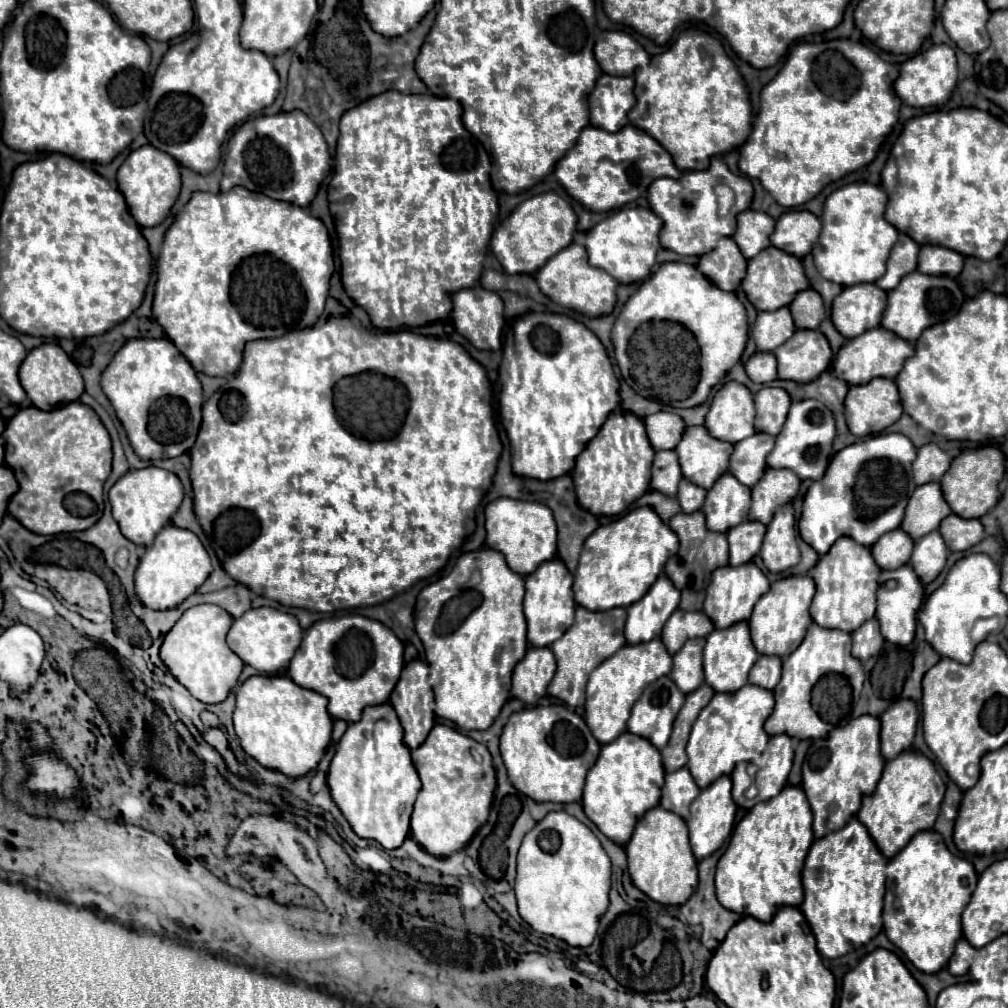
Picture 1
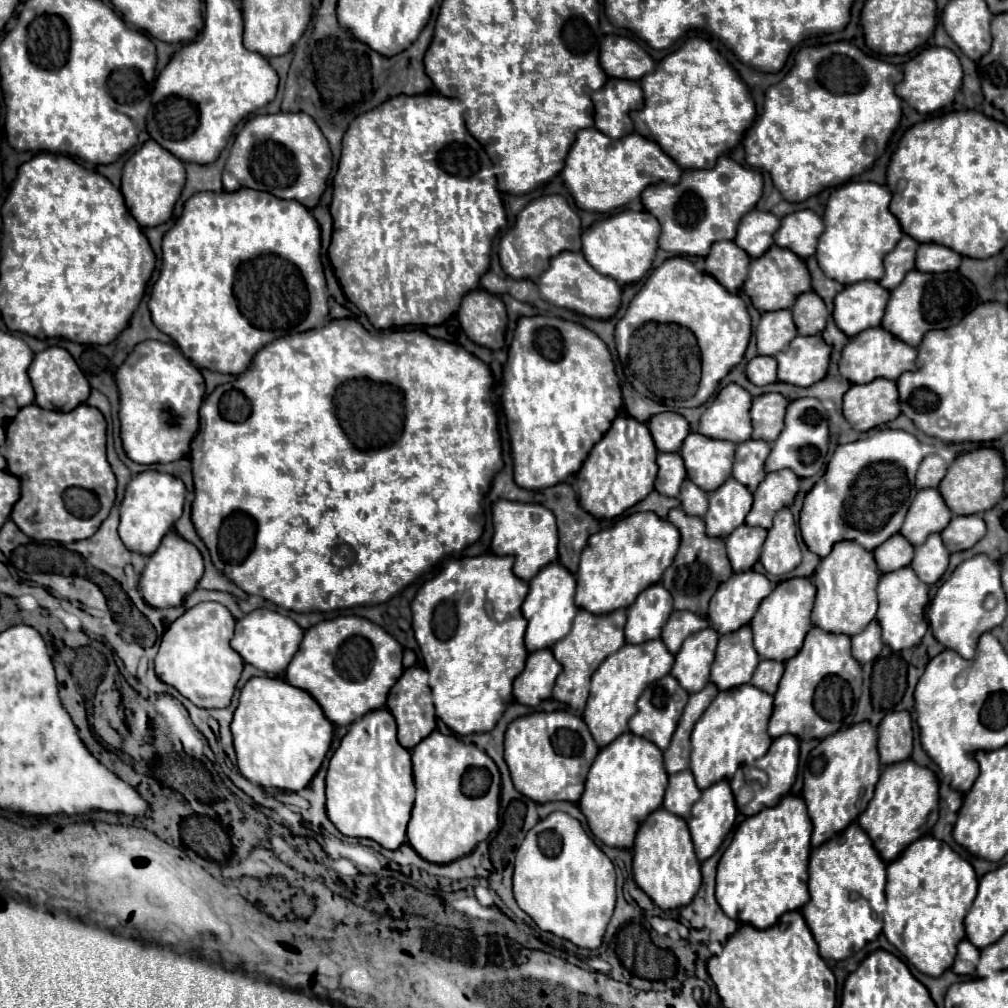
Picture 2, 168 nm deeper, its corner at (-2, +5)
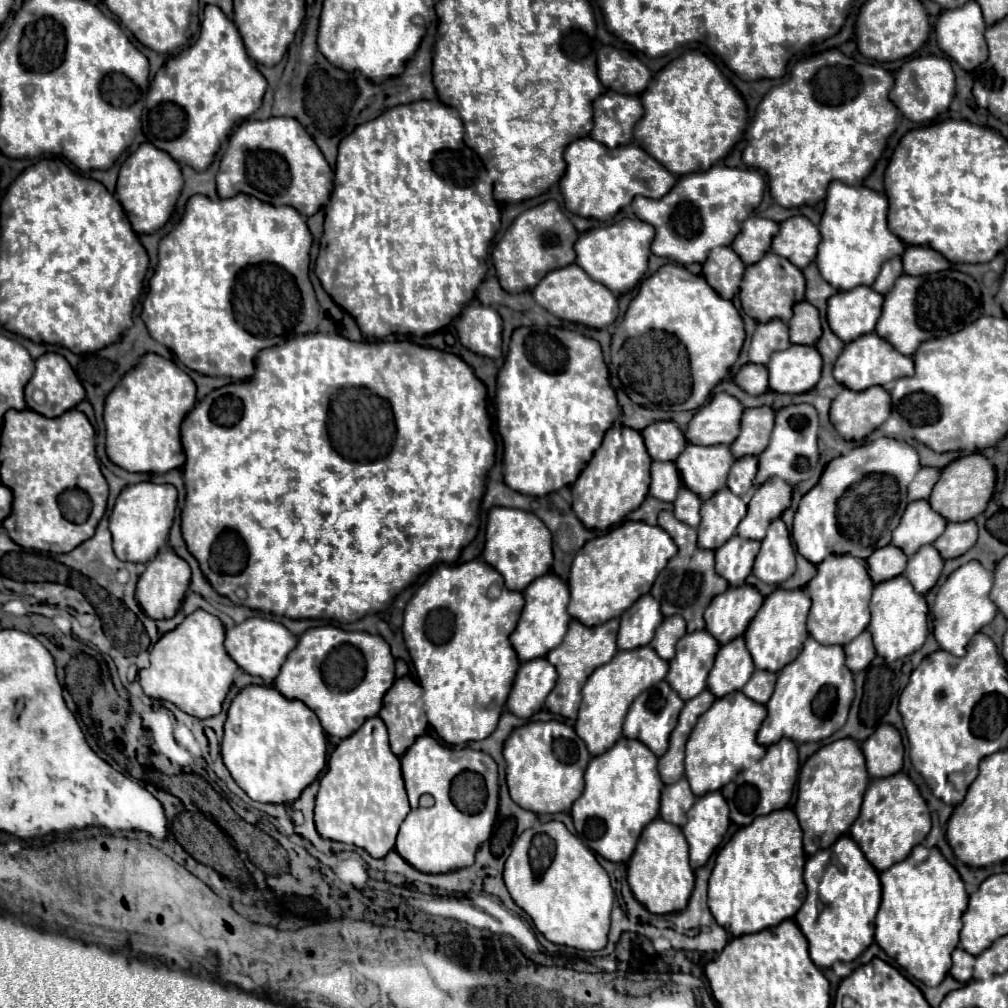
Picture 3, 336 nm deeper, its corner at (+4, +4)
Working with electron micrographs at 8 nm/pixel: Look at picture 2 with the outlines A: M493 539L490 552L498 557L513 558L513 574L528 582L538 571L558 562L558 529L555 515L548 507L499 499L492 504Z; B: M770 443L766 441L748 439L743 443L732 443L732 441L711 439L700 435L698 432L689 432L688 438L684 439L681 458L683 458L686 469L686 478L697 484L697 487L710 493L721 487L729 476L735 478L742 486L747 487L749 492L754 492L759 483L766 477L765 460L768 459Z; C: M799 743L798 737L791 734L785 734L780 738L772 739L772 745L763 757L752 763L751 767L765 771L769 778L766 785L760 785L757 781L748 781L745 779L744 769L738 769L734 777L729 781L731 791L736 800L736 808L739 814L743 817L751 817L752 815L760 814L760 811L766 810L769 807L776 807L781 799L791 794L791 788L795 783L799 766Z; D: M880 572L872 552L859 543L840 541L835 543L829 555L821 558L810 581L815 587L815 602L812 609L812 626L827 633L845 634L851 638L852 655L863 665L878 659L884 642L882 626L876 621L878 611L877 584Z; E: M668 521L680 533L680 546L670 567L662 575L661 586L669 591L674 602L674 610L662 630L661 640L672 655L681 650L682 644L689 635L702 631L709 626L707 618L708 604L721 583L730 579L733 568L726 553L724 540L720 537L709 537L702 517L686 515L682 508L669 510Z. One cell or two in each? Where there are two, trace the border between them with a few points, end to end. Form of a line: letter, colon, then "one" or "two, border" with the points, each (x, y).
A: one
B: two, border (736, 444), (731, 465), (732, 475)
C: one
D: two, border (875, 620), (872, 620), (862, 630), (850, 637)
E: two, border (674, 610), (690, 610), (705, 619)

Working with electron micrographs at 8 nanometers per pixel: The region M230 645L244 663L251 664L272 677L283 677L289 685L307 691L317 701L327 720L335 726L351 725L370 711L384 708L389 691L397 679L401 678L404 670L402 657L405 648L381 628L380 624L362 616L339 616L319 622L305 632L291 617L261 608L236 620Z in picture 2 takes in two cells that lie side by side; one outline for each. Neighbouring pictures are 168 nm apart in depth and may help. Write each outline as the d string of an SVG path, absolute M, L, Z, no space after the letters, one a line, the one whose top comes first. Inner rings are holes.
M261 608L244 614L242 619L236 620L234 637L230 645L241 656L244 663L257 667L272 677L283 677L287 666L293 660L304 637L304 629L299 627L291 617L281 612Z
M339 616L319 622L304 632L299 649L287 666L283 678L289 685L307 691L317 701L323 714L332 724L348 726L370 711L384 708L389 691L403 674L404 650L405 648L397 642L394 636L381 628L380 624L375 624L362 616Z

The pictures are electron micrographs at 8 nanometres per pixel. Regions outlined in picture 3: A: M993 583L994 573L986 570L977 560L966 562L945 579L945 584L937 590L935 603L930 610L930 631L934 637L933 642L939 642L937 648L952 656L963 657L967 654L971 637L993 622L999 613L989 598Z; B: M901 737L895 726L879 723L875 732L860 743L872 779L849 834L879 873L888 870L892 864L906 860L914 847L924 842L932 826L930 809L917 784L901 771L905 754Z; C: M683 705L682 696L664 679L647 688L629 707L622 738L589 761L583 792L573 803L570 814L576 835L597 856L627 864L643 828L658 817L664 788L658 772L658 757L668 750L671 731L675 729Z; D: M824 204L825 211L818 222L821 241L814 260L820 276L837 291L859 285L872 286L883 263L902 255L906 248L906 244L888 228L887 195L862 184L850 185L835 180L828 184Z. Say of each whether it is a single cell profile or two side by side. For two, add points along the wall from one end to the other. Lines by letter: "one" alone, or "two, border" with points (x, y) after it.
A: one
B: two, border (900, 771), (896, 771), (891, 775), (872, 778)
C: two, border (622, 736), (625, 735), (642, 741), (658, 756)
D: one

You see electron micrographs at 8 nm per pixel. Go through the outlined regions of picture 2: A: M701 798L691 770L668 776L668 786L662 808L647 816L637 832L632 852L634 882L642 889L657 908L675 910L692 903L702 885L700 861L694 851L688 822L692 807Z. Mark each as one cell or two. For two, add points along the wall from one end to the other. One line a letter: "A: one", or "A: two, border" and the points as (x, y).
A: two, border (662, 808), (677, 814), (687, 822)

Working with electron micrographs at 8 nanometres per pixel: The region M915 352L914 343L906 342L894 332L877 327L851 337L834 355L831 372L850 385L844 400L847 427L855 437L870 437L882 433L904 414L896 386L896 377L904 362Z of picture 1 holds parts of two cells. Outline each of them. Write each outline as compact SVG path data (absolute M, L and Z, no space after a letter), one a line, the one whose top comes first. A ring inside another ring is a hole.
M877 327L851 337L841 345L841 349L834 355L831 372L848 385L867 384L876 377L896 379L903 368L904 362L915 352L914 343L906 342L894 332L883 327Z
M876 377L867 384L850 385L846 396L844 415L847 427L855 437L866 438L880 434L904 414L896 381L892 378Z

